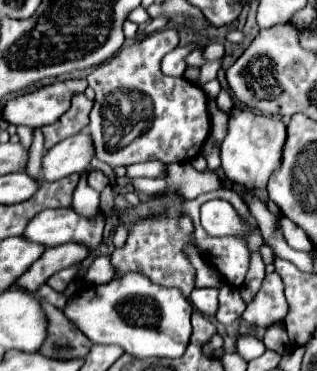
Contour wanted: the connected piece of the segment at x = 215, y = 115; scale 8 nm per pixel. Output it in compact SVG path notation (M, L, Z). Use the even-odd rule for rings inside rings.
M210 100L208 102L208 110L210 110L210 122L212 122L212 136L218 142L222 142L222 138L224 138L224 126L226 126L228 116L224 114L224 110L220 110L216 106L216 100Z

